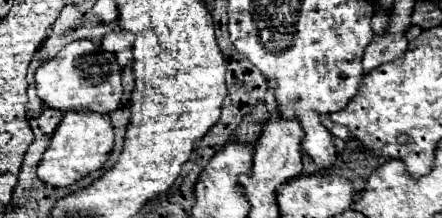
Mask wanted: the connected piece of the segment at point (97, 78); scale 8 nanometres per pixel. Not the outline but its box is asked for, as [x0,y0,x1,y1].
[36,40,122,114]

